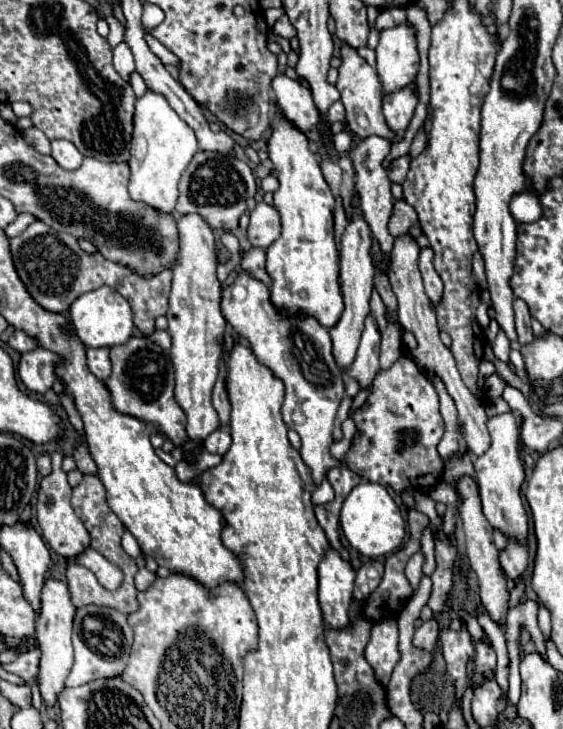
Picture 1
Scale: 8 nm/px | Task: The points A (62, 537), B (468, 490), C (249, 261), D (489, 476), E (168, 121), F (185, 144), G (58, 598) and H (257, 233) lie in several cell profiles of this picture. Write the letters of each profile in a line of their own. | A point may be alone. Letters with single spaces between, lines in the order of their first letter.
A
B
C
D
E F
G
H

